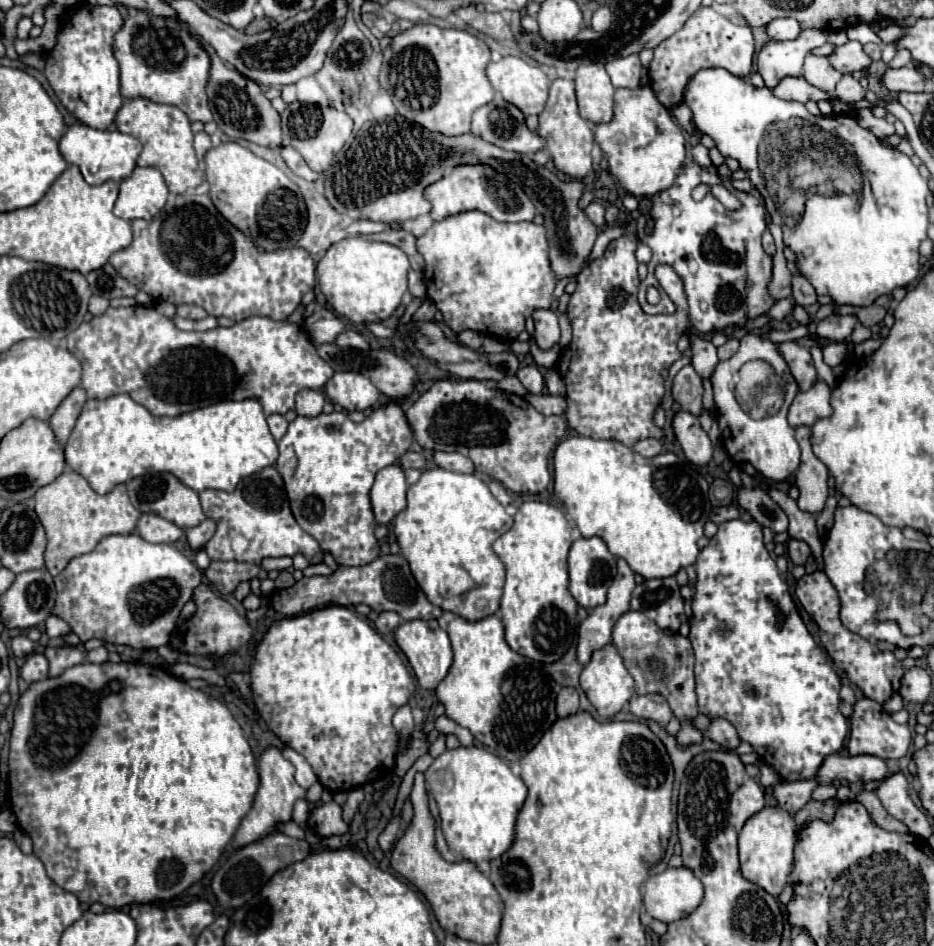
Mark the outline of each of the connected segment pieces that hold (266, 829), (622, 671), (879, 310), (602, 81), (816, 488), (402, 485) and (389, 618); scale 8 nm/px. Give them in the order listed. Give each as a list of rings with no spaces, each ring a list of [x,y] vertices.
[[[268,747],[262,751],[262,755],[258,759],[258,775],[260,775],[260,785],[254,795],[252,809],[242,819],[240,829],[234,837],[234,847],[244,847],[268,833],[274,833],[278,821],[288,821],[292,817],[294,801],[300,797],[306,797],[306,789],[302,789],[294,781],[294,765],[282,755],[282,751],[278,747]]]
[[[614,645],[598,649],[582,669],[580,687],[602,717],[616,715],[634,693],[634,679]]]
[[[884,295],[884,297],[876,299],[870,307],[844,305],[844,307],[840,307],[840,313],[854,313],[860,319],[860,323],[864,323],[866,327],[872,327],[872,325],[878,325],[884,319],[888,307],[890,307],[890,297]]]
[[[580,65],[576,71],[576,97],[580,117],[594,123],[606,123],[612,119],[614,85],[610,83],[604,65]]]
[[[796,427],[796,441],[802,449],[800,469],[796,473],[796,485],[800,489],[798,507],[806,513],[818,513],[824,509],[828,497],[828,469],[826,465],[812,453],[810,445],[810,429]]]
[[[398,465],[384,467],[372,485],[370,501],[374,519],[378,525],[390,525],[390,521],[406,509],[406,479],[404,471]]]
[[[384,611],[384,613],[380,613],[378,619],[374,621],[376,629],[378,629],[382,635],[392,633],[400,623],[402,623],[402,619],[400,619],[396,613],[392,613],[392,611]]]

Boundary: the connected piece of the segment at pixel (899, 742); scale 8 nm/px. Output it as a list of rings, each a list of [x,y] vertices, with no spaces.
[[[860,699],[854,705],[854,717],[850,719],[850,755],[874,755],[880,759],[900,759],[906,755],[908,745],[912,741],[912,733],[908,725],[900,725],[892,721],[892,717],[882,709],[880,703],[872,699]]]

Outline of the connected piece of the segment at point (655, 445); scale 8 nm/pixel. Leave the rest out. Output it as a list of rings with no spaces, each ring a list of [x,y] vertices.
[[[642,439],[634,445],[634,451],[640,453],[642,457],[654,457],[662,451],[662,443],[660,439]]]

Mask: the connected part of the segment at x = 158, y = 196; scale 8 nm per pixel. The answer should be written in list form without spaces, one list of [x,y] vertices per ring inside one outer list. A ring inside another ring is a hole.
[[[136,167],[128,179],[120,183],[120,195],[114,215],[126,221],[152,219],[158,215],[168,199],[168,187],[158,169]]]

